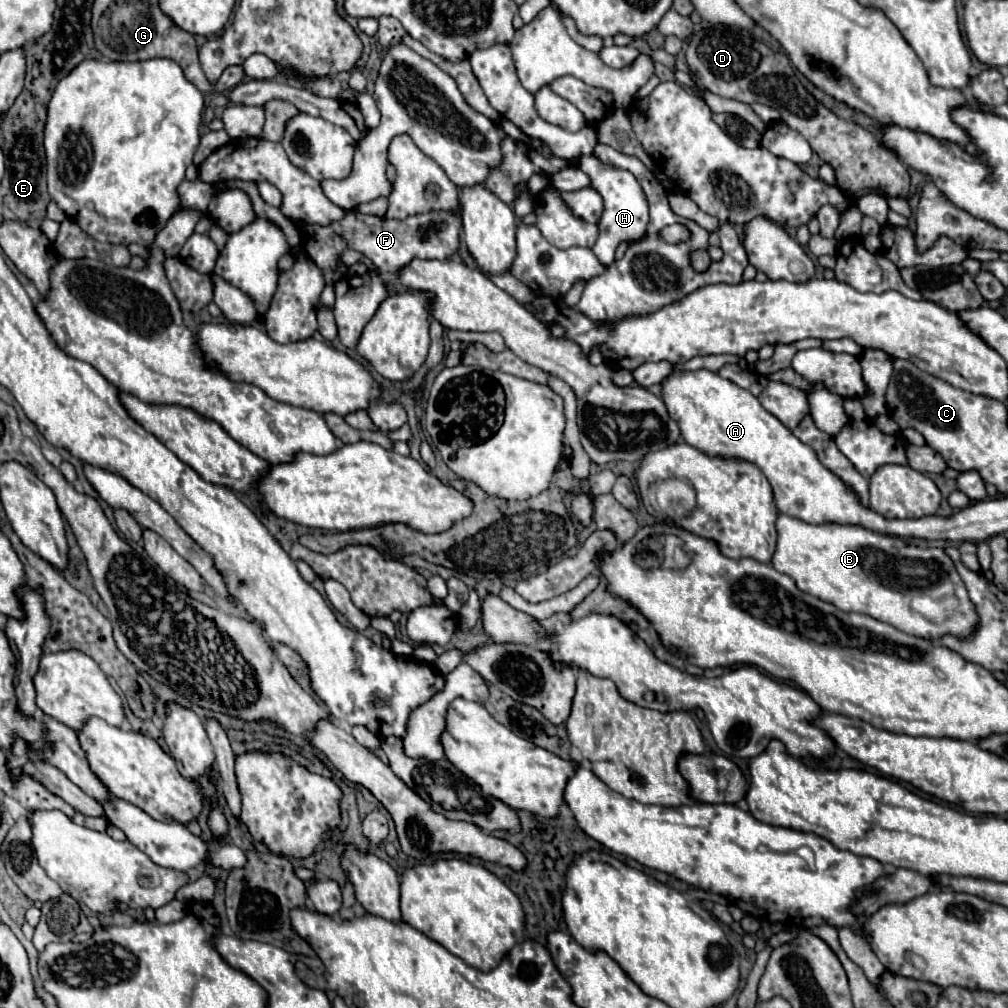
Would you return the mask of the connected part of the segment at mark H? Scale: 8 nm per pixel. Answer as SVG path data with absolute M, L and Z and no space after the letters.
M595 154L581 156L579 168L591 178L591 186L601 194L603 204L605 204L603 216L597 224L599 226L599 238L593 244L591 250L603 266L609 266L615 260L615 248L617 248L619 242L623 242L623 240L633 242L633 240L637 240L645 234L645 228L647 228L647 222L649 222L647 198L643 194L643 188L637 182L637 178L631 172L619 170L615 166L607 166L599 158L595 158Z

